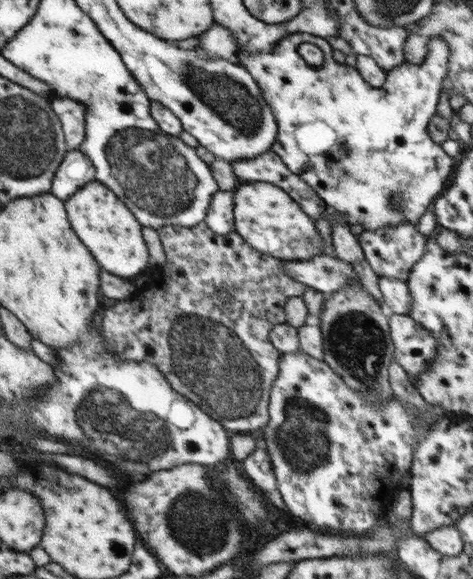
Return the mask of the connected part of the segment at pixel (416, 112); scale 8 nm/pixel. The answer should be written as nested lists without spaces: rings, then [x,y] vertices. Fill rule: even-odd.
[[[307,33],[286,34],[281,42],[273,46],[271,52],[253,52],[241,53],[241,56],[235,56],[234,59],[238,60],[239,66],[243,66],[245,70],[252,75],[256,80],[256,84],[260,86],[261,94],[264,95],[265,102],[271,108],[273,117],[276,118],[276,125],[278,127],[276,133],[275,143],[272,144],[271,151],[279,156],[279,159],[285,165],[286,169],[294,175],[299,175],[305,185],[309,186],[315,193],[329,206],[332,210],[338,211],[344,215],[344,222],[350,227],[351,225],[361,225],[364,230],[373,231],[378,227],[391,227],[408,221],[409,223],[417,223],[417,219],[423,215],[423,211],[429,207],[429,203],[439,196],[445,187],[445,181],[453,169],[453,159],[449,155],[445,155],[441,151],[439,144],[435,145],[432,139],[427,135],[427,123],[431,119],[431,115],[435,113],[437,101],[441,89],[441,83],[447,74],[447,56],[449,56],[449,49],[447,49],[447,42],[439,37],[430,37],[427,43],[427,55],[419,66],[411,65],[405,61],[397,65],[397,67],[390,69],[386,73],[385,81],[378,88],[370,86],[361,78],[361,75],[349,65],[339,63],[332,59],[332,48],[327,41],[321,37],[313,36]],[[301,43],[311,43],[323,52],[323,63],[319,67],[310,67],[303,61],[297,53],[297,46]],[[392,201],[400,205],[400,210],[396,210],[392,206]]]

